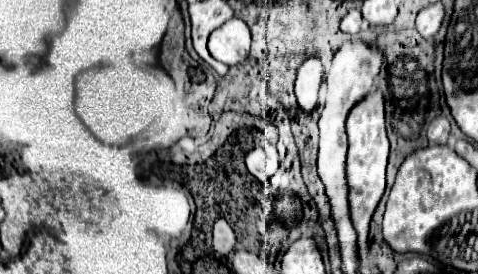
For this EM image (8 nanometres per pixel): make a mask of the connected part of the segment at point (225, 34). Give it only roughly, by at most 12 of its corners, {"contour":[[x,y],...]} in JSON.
{"contour":[[239,17],[209,35],[207,49],[229,67],[245,61],[251,31]]}

